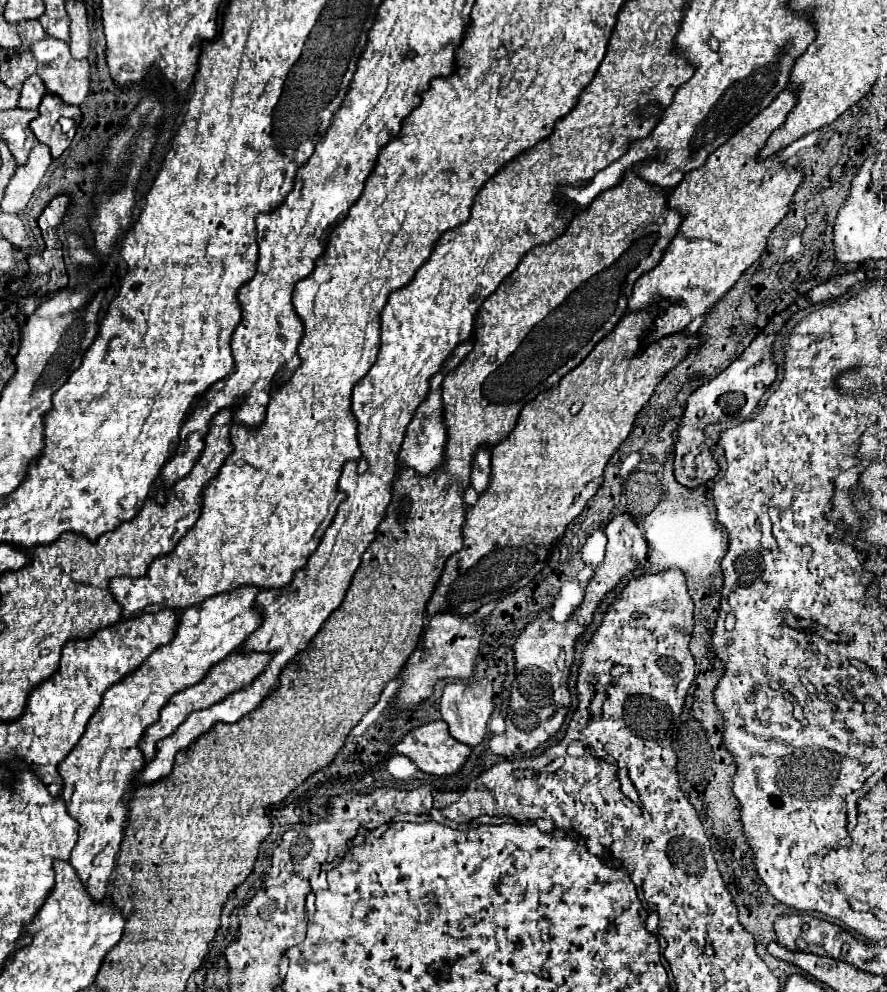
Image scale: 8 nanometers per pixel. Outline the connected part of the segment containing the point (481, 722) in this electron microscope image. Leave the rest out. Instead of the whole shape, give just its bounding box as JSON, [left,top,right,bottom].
[440,680,492,746]

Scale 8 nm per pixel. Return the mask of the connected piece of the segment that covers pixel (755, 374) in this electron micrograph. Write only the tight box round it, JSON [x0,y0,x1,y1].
[674,326,776,488]

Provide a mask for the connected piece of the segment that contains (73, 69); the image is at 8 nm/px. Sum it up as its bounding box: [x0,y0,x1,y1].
[32,36,90,106]

